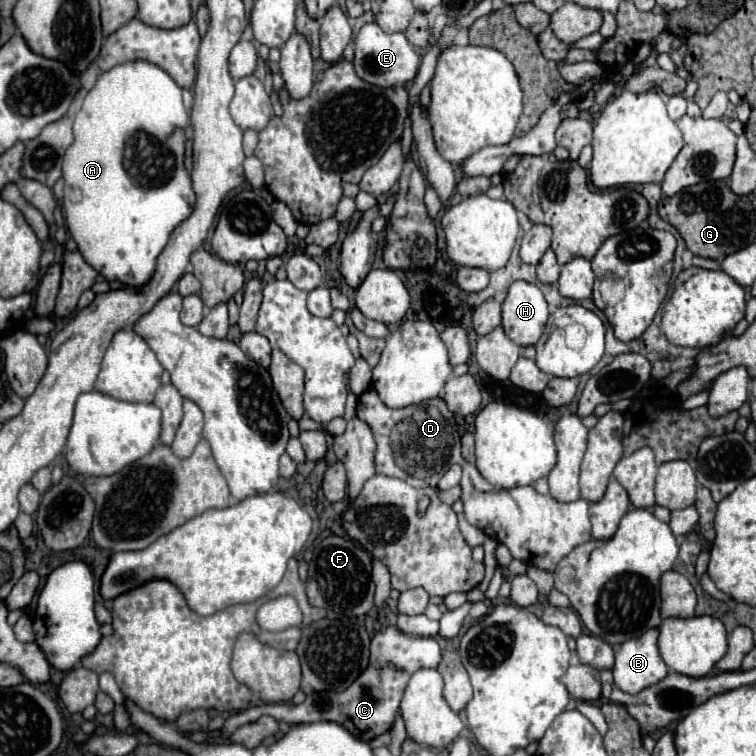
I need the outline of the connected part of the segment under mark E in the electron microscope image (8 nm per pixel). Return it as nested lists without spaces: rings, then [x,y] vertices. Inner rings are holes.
[[[368,23],[360,29],[354,43],[356,43],[354,67],[356,75],[362,81],[378,87],[396,87],[396,85],[406,85],[416,77],[420,57],[416,55],[414,47],[410,45],[404,33],[384,33],[376,23]]]

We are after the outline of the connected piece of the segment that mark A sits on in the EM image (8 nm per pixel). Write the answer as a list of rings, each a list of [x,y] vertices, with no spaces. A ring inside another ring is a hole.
[[[130,61],[104,71],[96,85],[86,95],[80,113],[74,119],[74,143],[66,149],[62,163],[64,177],[64,213],[72,239],[78,243],[78,251],[98,273],[108,281],[120,281],[124,285],[140,287],[148,283],[156,267],[156,257],[162,253],[168,237],[188,213],[192,213],[194,193],[192,181],[184,167],[184,137],[170,141],[170,135],[184,135],[190,113],[182,105],[182,87],[158,65],[148,61]],[[146,133],[154,137],[156,153],[152,155],[152,173],[132,175],[124,165],[124,151],[130,137]]]

